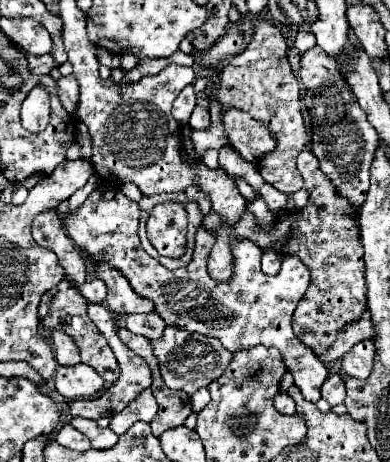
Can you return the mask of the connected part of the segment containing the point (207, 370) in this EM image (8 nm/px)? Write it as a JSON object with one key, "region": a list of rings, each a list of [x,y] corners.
{"region":[[[167,326],[163,336],[159,340],[153,340],[151,344],[153,344],[153,354],[159,360],[163,382],[169,388],[181,390],[189,396],[193,396],[199,388],[209,386],[215,378],[219,378],[233,358],[233,354],[227,348],[223,348],[219,340],[199,336],[199,334],[189,334],[187,330],[181,330],[175,326]]]}

